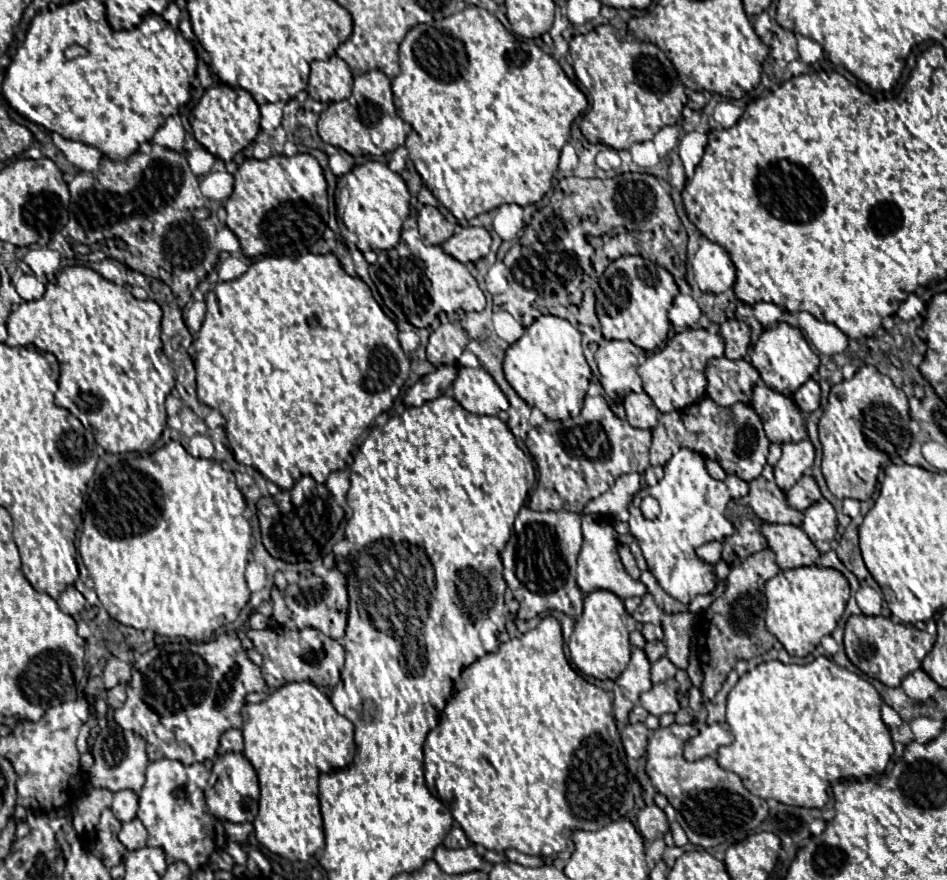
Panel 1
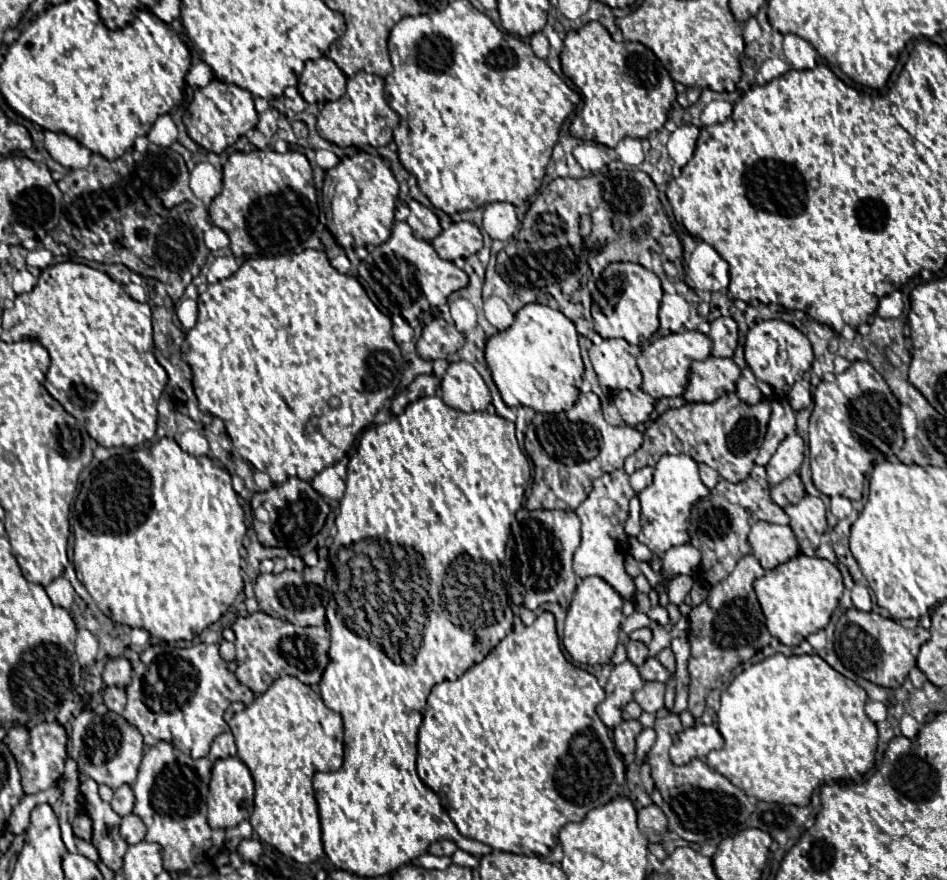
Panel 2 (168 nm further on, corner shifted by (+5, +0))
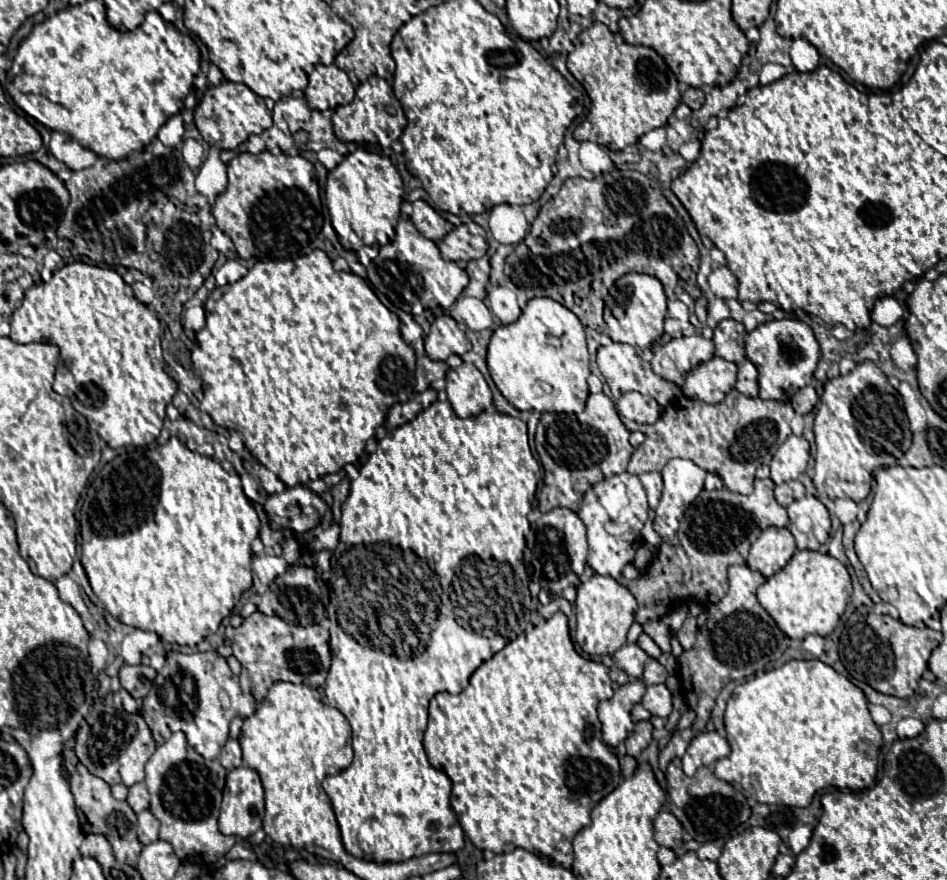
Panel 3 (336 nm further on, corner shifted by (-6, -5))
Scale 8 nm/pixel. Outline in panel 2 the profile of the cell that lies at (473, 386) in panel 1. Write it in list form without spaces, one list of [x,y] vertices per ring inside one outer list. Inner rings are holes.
[[[451,362],[441,378],[443,400],[461,412],[487,410],[491,394],[481,374],[469,362]]]

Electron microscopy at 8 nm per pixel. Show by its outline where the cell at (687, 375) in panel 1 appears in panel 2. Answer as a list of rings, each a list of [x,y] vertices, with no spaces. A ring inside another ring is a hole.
[[[685,330],[679,334],[667,334],[651,342],[649,346],[643,348],[641,356],[637,358],[637,366],[643,374],[643,390],[651,394],[655,400],[659,398],[673,398],[673,396],[683,396],[685,386],[689,382],[689,370],[693,360],[705,360],[711,354],[711,340],[709,336],[697,332],[697,330]]]

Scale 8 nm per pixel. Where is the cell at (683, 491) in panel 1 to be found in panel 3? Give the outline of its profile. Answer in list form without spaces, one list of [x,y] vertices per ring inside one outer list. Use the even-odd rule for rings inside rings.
[[[670,459],[662,469],[664,489],[656,507],[654,531],[670,545],[676,545],[676,531],[694,497],[704,489],[706,471],[688,459]]]

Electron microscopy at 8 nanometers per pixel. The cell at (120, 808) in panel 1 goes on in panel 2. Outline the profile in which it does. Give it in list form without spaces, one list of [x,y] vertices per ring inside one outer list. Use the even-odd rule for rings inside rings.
[[[119,786],[113,794],[113,800],[111,800],[111,808],[119,814],[119,816],[127,816],[131,814],[133,810],[133,802],[135,802],[135,796],[131,792],[129,786]]]

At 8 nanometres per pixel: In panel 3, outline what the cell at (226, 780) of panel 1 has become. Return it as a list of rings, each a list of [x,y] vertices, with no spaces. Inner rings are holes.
[[[242,765],[226,777],[218,827],[224,835],[248,837],[262,827],[264,789],[254,769]]]

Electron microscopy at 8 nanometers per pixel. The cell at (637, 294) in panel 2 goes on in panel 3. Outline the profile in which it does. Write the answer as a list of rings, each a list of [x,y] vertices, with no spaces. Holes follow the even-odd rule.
[[[628,273],[624,277],[620,277],[616,281],[616,287],[628,295],[628,305],[626,307],[626,315],[619,321],[623,331],[626,333],[608,333],[614,341],[620,341],[620,343],[628,343],[632,345],[632,333],[636,337],[636,345],[638,347],[650,347],[654,341],[658,341],[664,333],[664,317],[666,317],[666,293],[664,293],[664,287],[662,283],[656,279],[656,277],[650,277],[650,275],[642,275],[642,273]],[[626,318],[626,321],[625,321]],[[630,319],[630,321],[628,321]],[[626,323],[626,325],[625,325]],[[630,325],[632,325],[632,333],[630,333]]]

